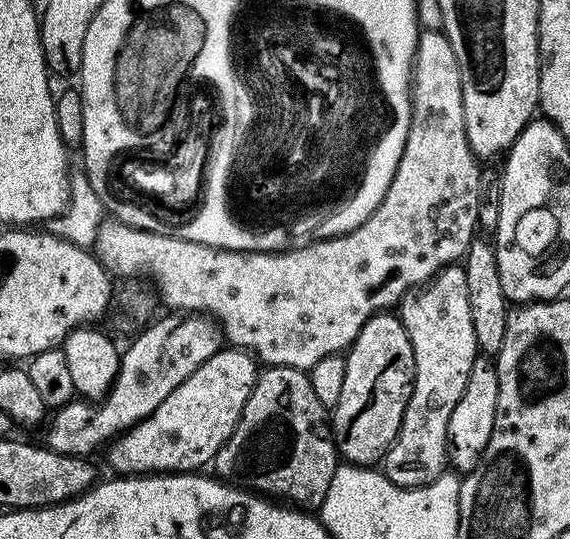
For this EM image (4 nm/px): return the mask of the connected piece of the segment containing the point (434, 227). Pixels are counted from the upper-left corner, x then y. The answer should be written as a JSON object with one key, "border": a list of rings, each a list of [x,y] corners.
{"border":[[[424,28],[420,31],[420,39],[416,41],[416,59],[412,61],[412,119],[406,136],[406,148],[402,148],[402,160],[398,160],[394,180],[390,180],[390,188],[386,188],[386,196],[382,196],[382,204],[378,204],[374,213],[358,228],[345,234],[312,240],[307,244],[296,244],[283,252],[269,252],[266,250],[216,250],[212,246],[175,238],[152,228],[140,230],[137,226],[129,226],[123,220],[117,220],[117,222],[106,220],[100,225],[94,253],[109,275],[125,274],[128,280],[132,280],[135,279],[132,277],[139,270],[145,270],[156,281],[155,289],[158,291],[163,305],[165,302],[166,305],[172,306],[168,308],[176,312],[203,312],[211,316],[218,323],[223,337],[227,341],[228,338],[232,341],[229,343],[233,347],[251,352],[261,363],[268,366],[289,366],[311,372],[322,359],[329,358],[331,354],[347,351],[348,347],[352,345],[352,341],[358,336],[358,332],[362,332],[362,324],[366,324],[366,320],[370,320],[381,312],[391,311],[408,291],[423,286],[425,282],[431,282],[437,272],[445,270],[447,266],[459,263],[468,253],[470,244],[478,234],[478,180],[481,167],[476,153],[470,148],[470,140],[466,138],[466,120],[462,108],[462,80],[460,79],[458,60],[454,56],[454,48],[448,37],[439,29]]]}

